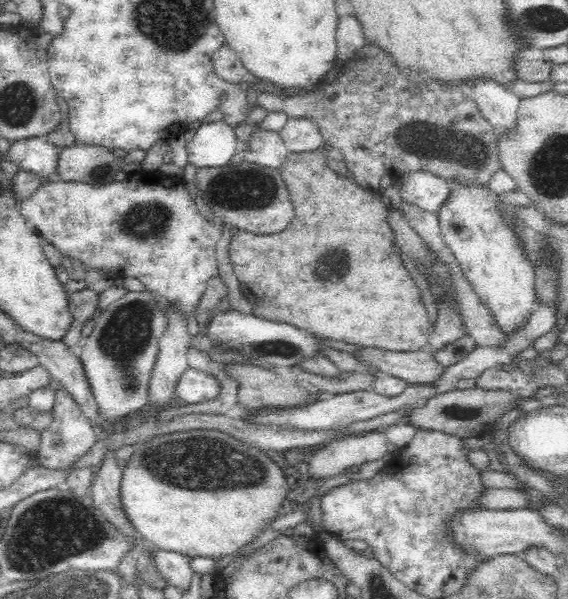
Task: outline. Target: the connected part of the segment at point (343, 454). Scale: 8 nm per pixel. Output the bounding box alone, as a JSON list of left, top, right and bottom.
[307,430,387,481]

